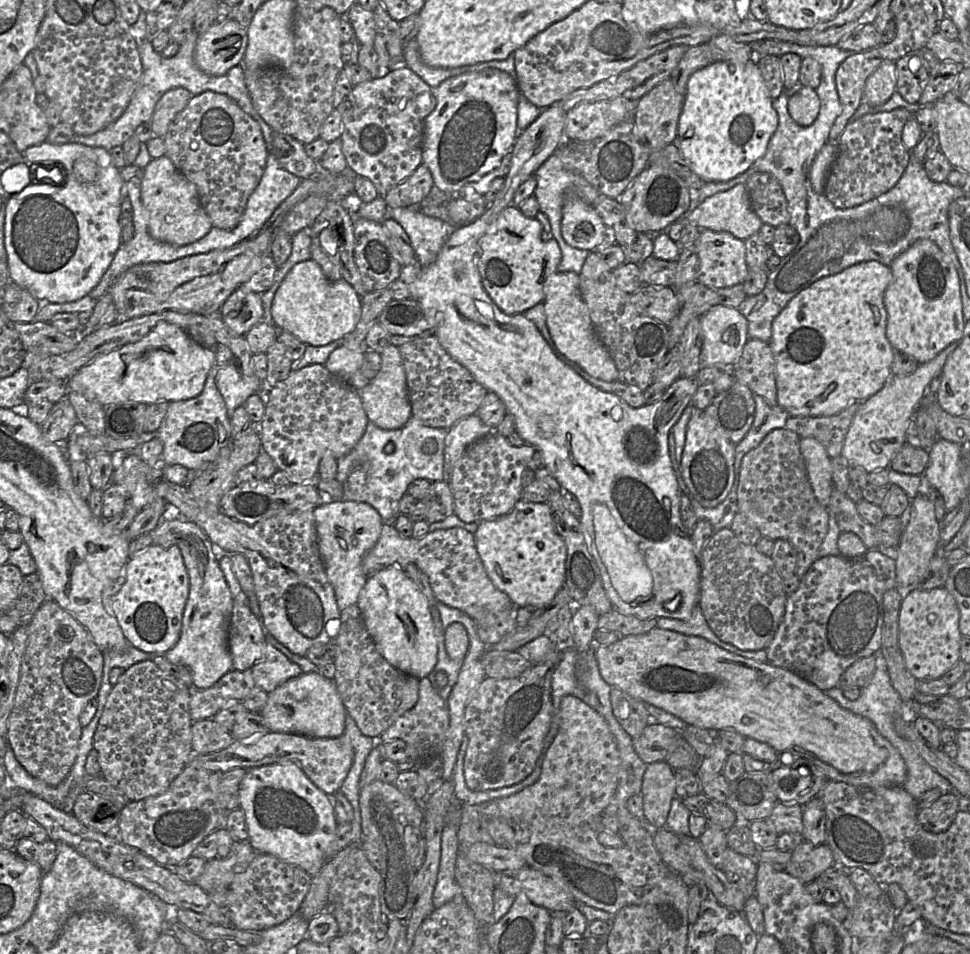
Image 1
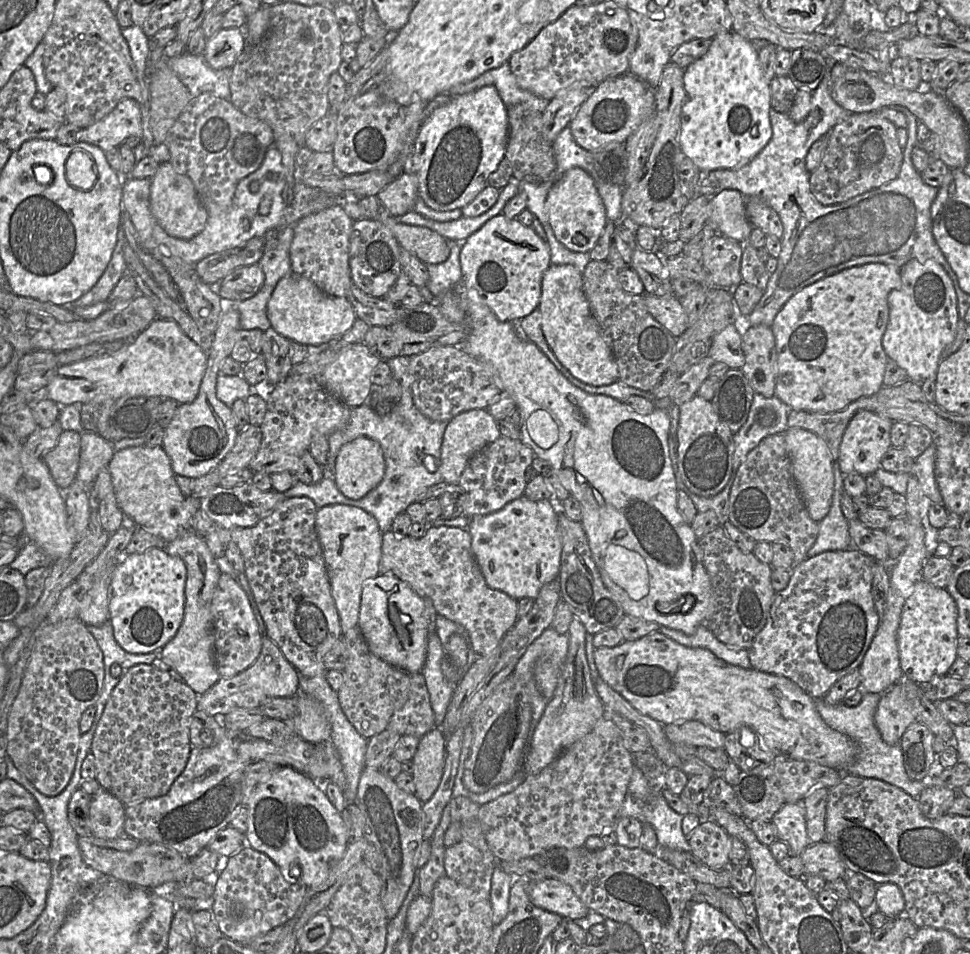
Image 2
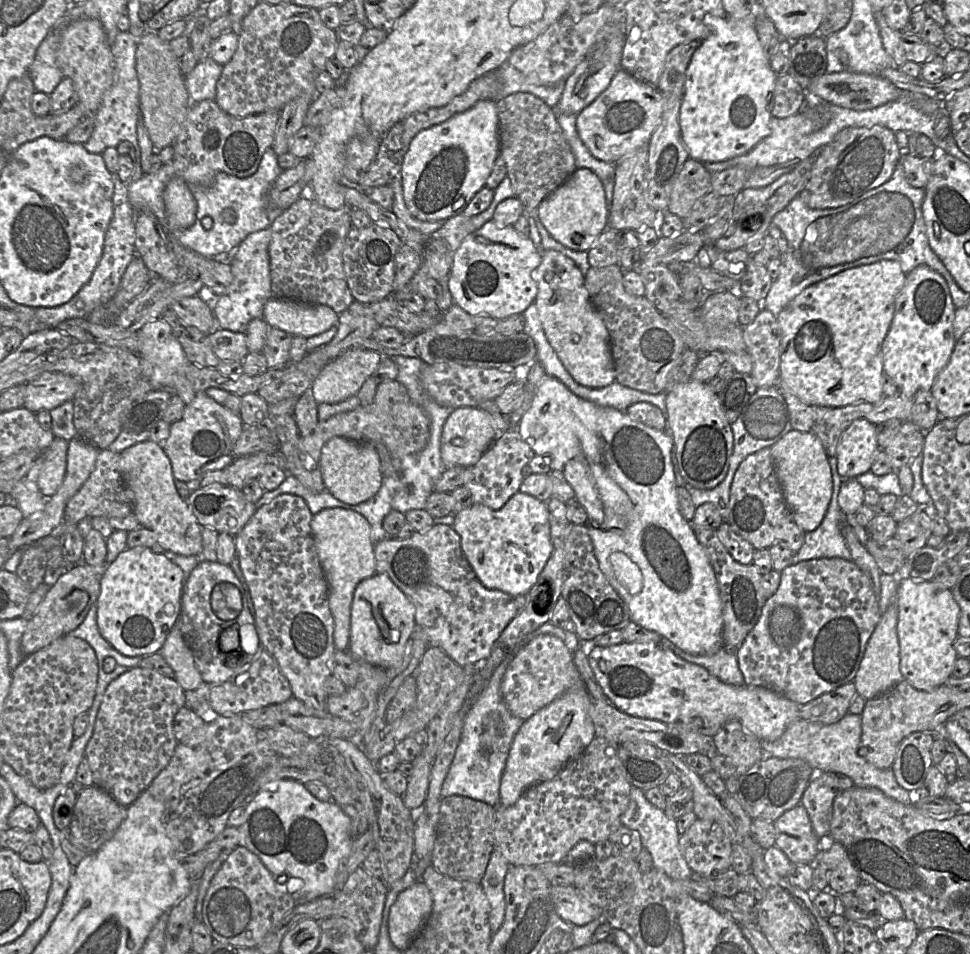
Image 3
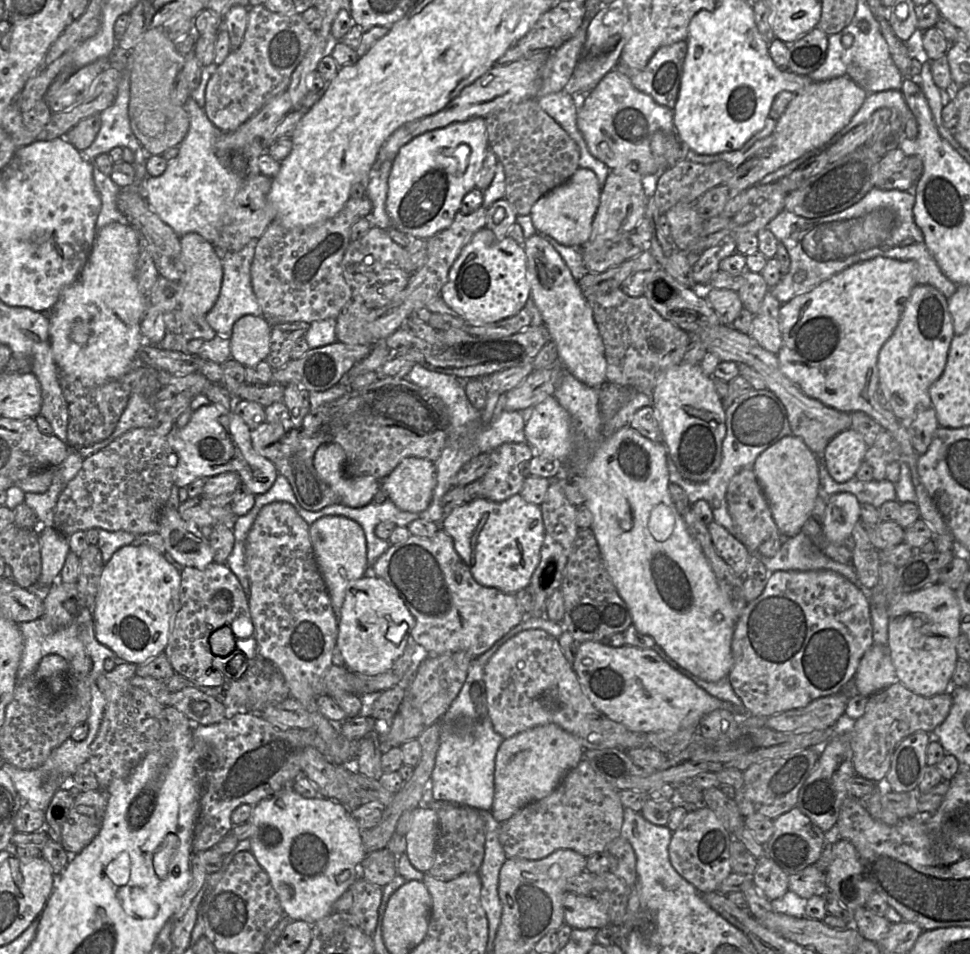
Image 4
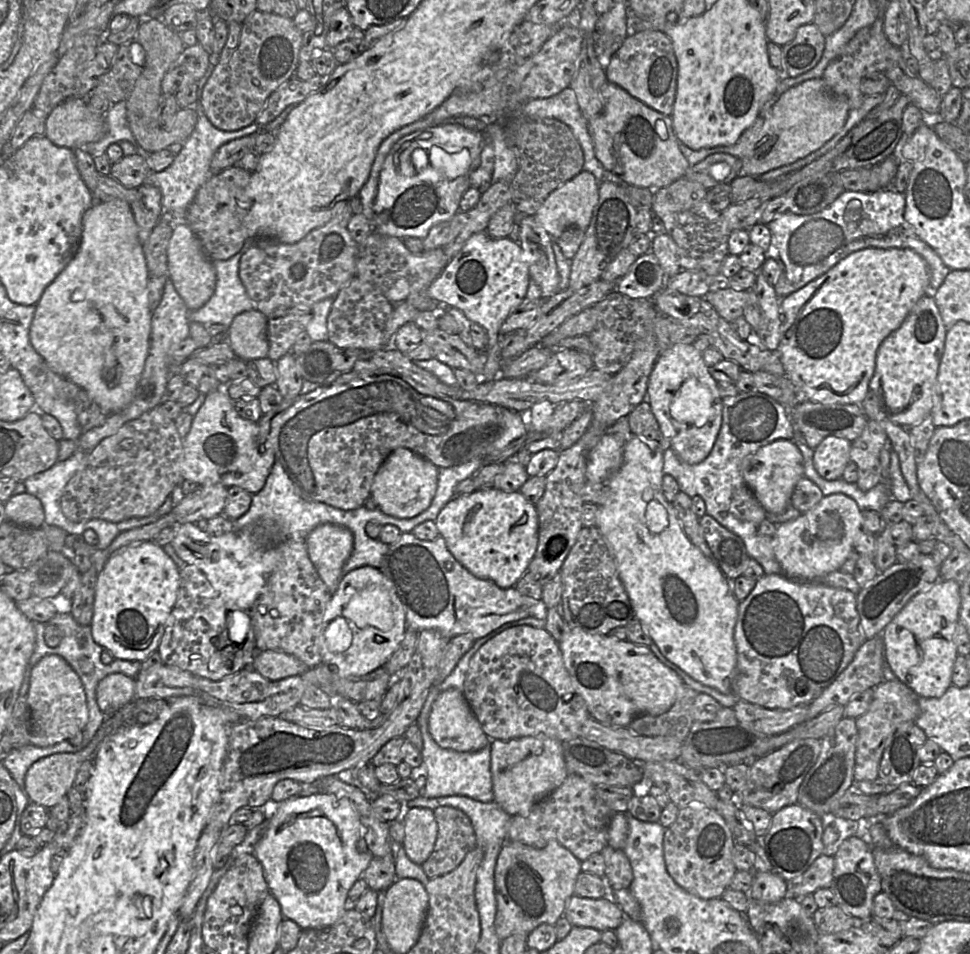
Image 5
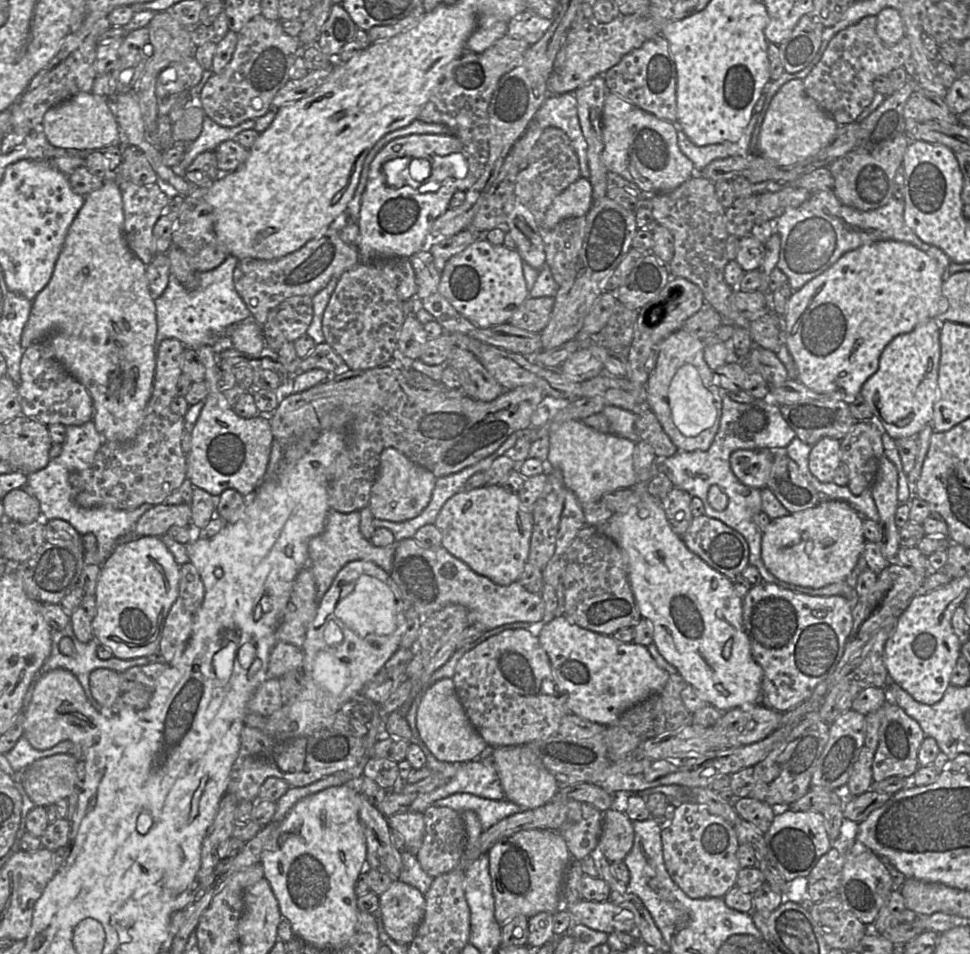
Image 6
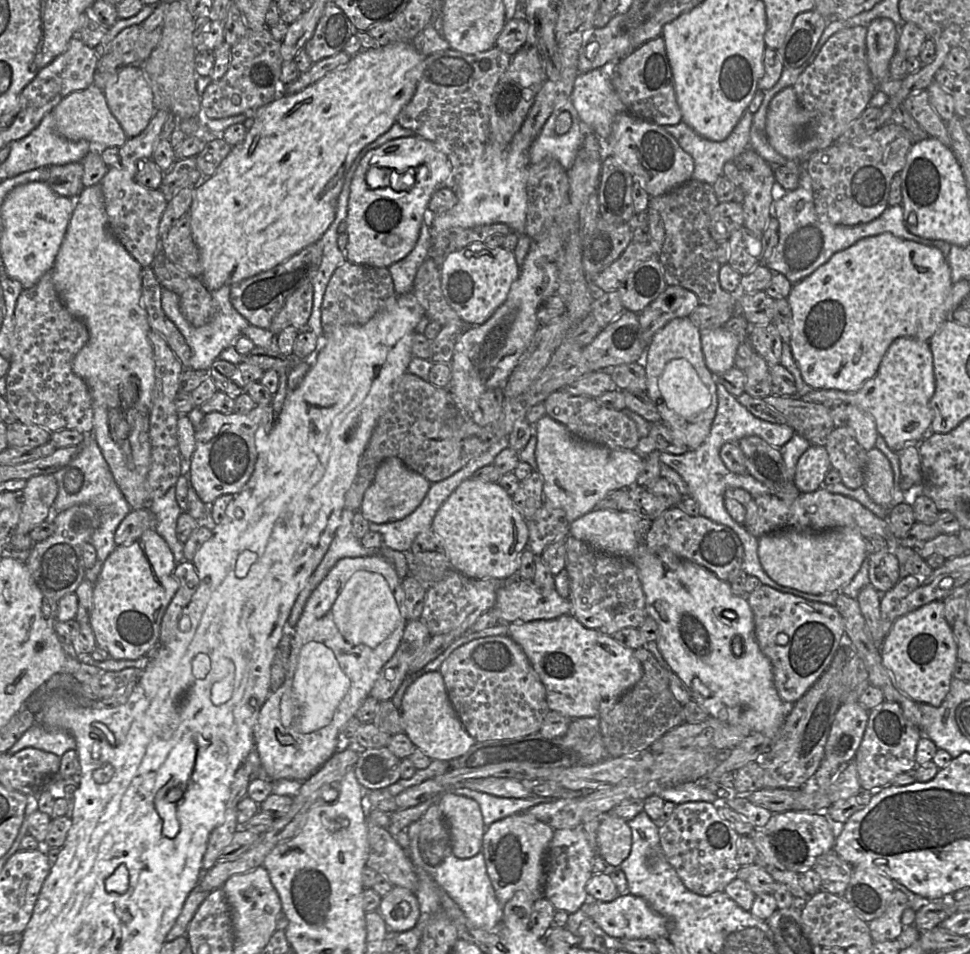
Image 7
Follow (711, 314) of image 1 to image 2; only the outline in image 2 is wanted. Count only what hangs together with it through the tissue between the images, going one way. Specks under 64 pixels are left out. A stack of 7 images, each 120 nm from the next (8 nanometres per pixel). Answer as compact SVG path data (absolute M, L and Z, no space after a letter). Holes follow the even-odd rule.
M734 323L719 332L713 340L709 356L715 362L723 362L731 369L741 369L745 364L742 336Z

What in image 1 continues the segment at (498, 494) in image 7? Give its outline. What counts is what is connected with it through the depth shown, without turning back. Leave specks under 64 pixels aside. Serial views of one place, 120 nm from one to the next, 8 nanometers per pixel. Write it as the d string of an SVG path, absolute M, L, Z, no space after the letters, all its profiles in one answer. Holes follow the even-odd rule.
M520 499L506 515L482 521L474 534L477 552L493 585L509 596L517 607L543 607L550 603L564 586L567 547L555 527L553 512L546 503L533 503Z

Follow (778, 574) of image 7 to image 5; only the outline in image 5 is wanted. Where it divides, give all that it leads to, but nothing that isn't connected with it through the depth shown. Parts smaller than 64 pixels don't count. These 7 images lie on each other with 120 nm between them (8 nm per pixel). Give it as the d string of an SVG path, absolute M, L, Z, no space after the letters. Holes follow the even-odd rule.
M841 493L824 496L795 520L777 525L773 536L775 558L790 581L818 579L840 570L854 550L854 541L861 531L861 510L852 498Z

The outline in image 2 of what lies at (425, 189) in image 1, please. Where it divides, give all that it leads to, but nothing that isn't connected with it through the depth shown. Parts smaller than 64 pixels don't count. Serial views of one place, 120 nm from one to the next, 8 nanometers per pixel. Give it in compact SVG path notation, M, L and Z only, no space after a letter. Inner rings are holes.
M404 172L382 189L377 198L392 216L402 216L413 211L418 199L418 180L415 175Z

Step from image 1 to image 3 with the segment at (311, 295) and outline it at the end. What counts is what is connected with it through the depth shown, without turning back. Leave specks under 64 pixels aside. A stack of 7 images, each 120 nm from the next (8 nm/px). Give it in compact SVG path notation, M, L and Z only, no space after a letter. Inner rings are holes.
M271 297L264 306L264 320L270 327L308 339L338 325L339 314L329 306Z

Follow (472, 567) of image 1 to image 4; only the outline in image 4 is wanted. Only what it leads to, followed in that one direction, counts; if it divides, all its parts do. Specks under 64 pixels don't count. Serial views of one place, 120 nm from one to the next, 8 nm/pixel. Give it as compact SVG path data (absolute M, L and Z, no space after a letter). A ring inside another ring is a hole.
M441 527L432 537L411 535L406 541L390 545L371 566L371 574L385 580L399 595L415 619L411 642L423 655L440 655L465 651L472 659L488 651L525 615L514 594L506 594L493 587L480 585L454 547L454 542Z

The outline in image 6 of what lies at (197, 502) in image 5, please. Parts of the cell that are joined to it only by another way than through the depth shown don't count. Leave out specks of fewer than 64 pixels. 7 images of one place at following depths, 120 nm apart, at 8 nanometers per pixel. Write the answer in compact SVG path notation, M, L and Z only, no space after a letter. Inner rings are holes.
M161 503L144 512L135 524L136 536L161 536L174 525L191 526L190 503L176 505Z

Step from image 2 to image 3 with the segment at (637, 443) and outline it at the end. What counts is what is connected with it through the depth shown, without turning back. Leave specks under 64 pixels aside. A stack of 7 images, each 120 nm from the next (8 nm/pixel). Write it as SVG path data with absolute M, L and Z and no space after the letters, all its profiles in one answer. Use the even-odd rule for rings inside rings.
M548 374L543 377L537 386L531 407L521 418L517 425L517 430L536 455L548 457L550 459L551 470L560 471L562 473L575 492L575 500L577 500L586 510L588 517L586 526L589 531L594 548L594 554L597 558L599 567L609 584L627 604L631 621L644 629L660 634L679 649L693 655L712 654L720 647L725 646L722 639L722 601L715 572L704 548L696 539L691 522L687 521L679 511L676 492L677 484L675 482L673 466L670 459L673 438L671 433L669 431L657 430L633 420L628 415L627 411L620 411L612 407L600 406L591 401L584 400L575 395L561 381ZM536 424L542 424L546 428L546 433L540 438L533 436L533 428Z

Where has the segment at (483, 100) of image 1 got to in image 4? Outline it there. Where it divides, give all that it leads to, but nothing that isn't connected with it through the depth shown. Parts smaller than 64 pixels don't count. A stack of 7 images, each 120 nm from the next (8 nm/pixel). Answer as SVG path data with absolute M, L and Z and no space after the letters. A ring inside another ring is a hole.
M476 117L420 134L402 146L388 178L386 212L393 227L410 237L428 239L446 229L460 211L464 196L476 187L476 178L489 148L486 119Z

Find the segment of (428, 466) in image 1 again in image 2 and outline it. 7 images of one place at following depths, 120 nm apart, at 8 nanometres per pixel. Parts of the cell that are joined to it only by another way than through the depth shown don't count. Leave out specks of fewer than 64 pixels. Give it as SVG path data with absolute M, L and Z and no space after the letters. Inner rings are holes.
M398 355L387 361L393 378L401 385L401 398L391 412L386 415L379 415L368 403L351 408L350 420L347 425L328 436L329 453L324 468L324 478L316 484L309 485L295 481L284 492L286 497L308 497L315 503L317 508L331 504L344 504L361 508L377 520L382 533L391 529L394 518L399 513L403 513L411 503L426 501L423 500L426 490L443 480L441 447L449 421L431 420L416 408L411 389L410 357ZM362 436L377 441L381 446L385 460L385 473L382 481L373 490L363 498L353 500L344 496L337 488L334 480L335 466L341 447ZM427 454L434 457L435 472L429 472L424 465L423 459Z

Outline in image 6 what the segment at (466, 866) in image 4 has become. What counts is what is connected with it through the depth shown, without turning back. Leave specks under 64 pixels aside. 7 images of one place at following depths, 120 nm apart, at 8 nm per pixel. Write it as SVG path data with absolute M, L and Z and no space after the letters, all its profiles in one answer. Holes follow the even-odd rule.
M431 805L424 811L425 835L415 855L425 873L433 879L454 870L466 850L468 836L461 814L448 807Z

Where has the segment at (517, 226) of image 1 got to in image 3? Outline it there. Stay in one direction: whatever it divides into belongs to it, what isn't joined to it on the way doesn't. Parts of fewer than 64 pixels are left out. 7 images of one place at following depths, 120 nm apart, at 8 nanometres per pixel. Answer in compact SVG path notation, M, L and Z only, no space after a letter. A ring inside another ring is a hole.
M493 220L468 235L457 249L448 277L448 287L454 299L467 313L503 319L514 314L523 314L535 302L538 285L532 278L532 271L542 261L542 250L530 237L524 237L513 226L500 226Z

